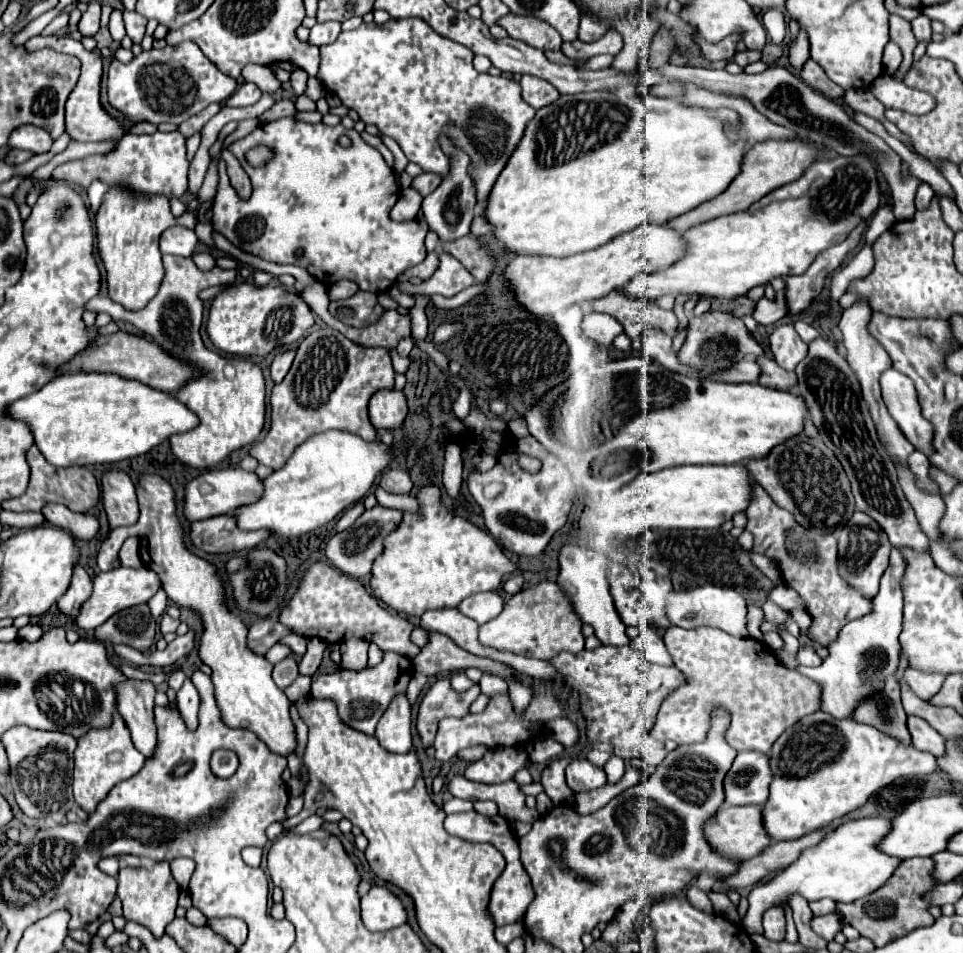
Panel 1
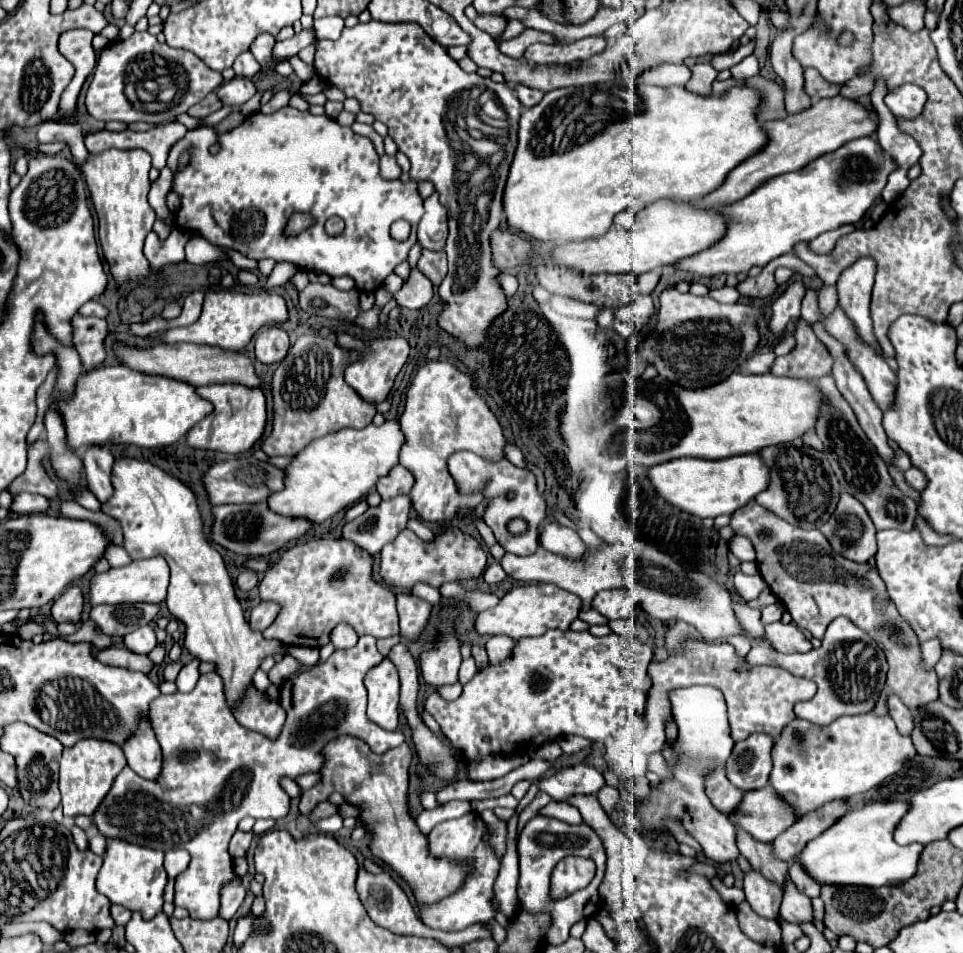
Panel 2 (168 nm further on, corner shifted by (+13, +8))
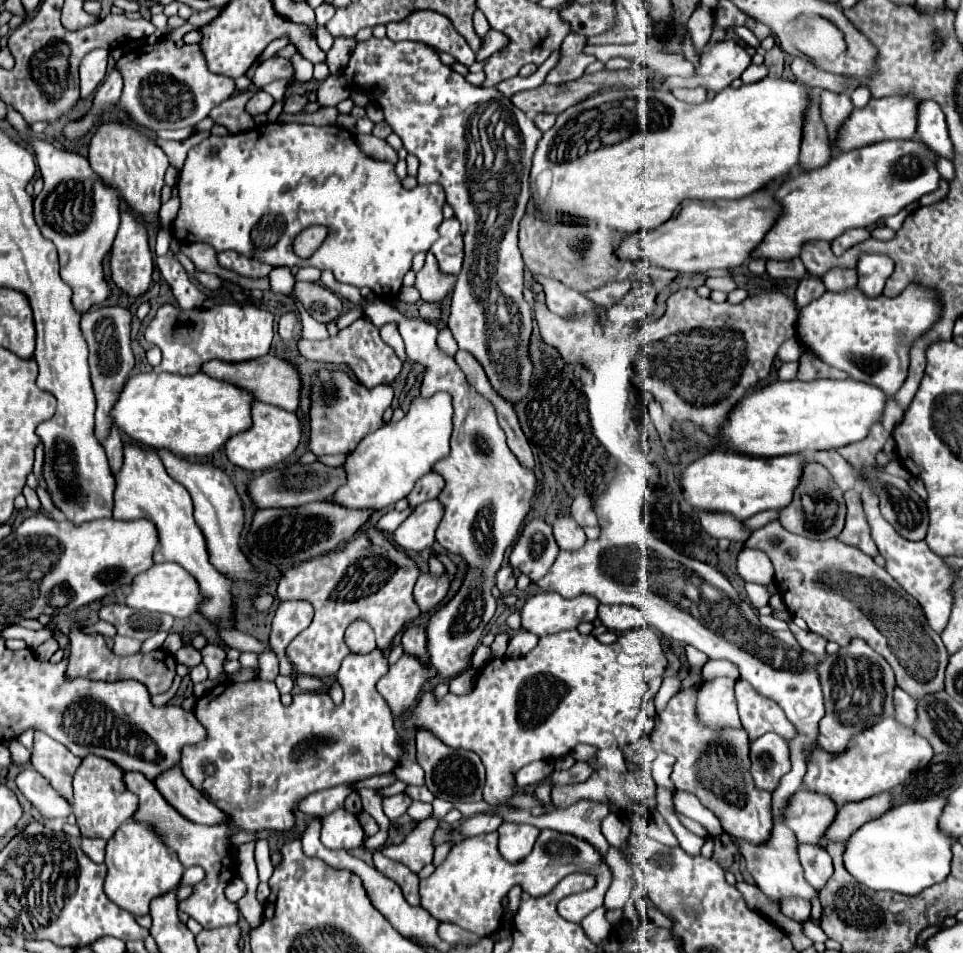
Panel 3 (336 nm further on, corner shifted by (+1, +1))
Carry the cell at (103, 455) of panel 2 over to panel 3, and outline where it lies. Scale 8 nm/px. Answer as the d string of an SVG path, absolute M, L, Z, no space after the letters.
M99 306L85 316L81 316L81 332L85 342L89 344L89 366L91 366L91 380L93 390L97 398L97 410L95 410L95 436L99 444L105 448L109 468L113 474L117 474L123 466L123 440L119 430L109 420L109 408L117 402L117 396L129 378L129 372L135 364L133 350L131 350L131 314L129 310L121 306Z

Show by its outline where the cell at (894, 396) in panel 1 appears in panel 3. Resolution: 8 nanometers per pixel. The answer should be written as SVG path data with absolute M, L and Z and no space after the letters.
M907 286L895 298L887 296L867 298L859 288L851 288L849 292L837 292L837 294L825 292L821 298L805 306L797 318L797 334L807 350L811 348L827 364L845 370L853 380L873 384L881 388L885 394L895 394L907 378L907 366L909 366L907 350L911 340L921 336L925 330L929 330L937 318L939 318L937 294L929 288Z

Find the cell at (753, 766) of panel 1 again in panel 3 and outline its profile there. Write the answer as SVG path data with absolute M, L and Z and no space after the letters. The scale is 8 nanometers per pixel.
M763 734L751 742L751 776L755 788L773 792L789 768L789 744L781 736Z

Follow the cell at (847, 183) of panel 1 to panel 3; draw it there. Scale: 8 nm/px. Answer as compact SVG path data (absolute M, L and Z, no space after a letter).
M891 140L877 142L865 148L857 148L853 152L841 152L829 160L827 166L809 170L809 172L793 172L789 178L781 182L775 190L773 198L781 204L781 214L775 224L763 238L763 242L749 254L749 260L793 260L801 254L801 246L811 240L831 242L841 236L849 228L867 228L877 224L879 220L897 214L907 204L919 200L923 194L937 188L939 172L933 162L933 152L917 140Z

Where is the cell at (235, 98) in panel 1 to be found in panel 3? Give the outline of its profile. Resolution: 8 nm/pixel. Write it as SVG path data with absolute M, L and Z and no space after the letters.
M257 90L257 92L249 98L249 102L247 102L245 108L247 108L249 114L265 114L271 106L273 106L273 98L271 98L267 92Z

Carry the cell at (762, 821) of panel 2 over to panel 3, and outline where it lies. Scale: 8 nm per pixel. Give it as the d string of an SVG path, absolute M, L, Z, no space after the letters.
M799 790L795 792L781 812L781 820L793 830L797 844L817 844L821 832L829 828L837 806L827 796L817 792Z

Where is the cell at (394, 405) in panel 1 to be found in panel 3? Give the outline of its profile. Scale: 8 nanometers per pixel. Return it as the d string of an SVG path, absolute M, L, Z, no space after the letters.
M359 318L351 326L339 330L337 336L321 340L321 342L311 342L311 340L299 340L299 352L309 358L309 360L321 360L321 362L333 362L333 364L347 364L357 380L365 388L375 388L379 384L393 384L393 380L399 376L403 362L395 354L395 350L385 344L379 336L379 328L371 324L369 318Z

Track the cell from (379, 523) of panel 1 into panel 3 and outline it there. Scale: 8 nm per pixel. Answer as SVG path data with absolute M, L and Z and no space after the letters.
M427 500L413 508L413 512L389 534L389 542L405 552L421 552L435 542L435 528L441 520L441 504Z

